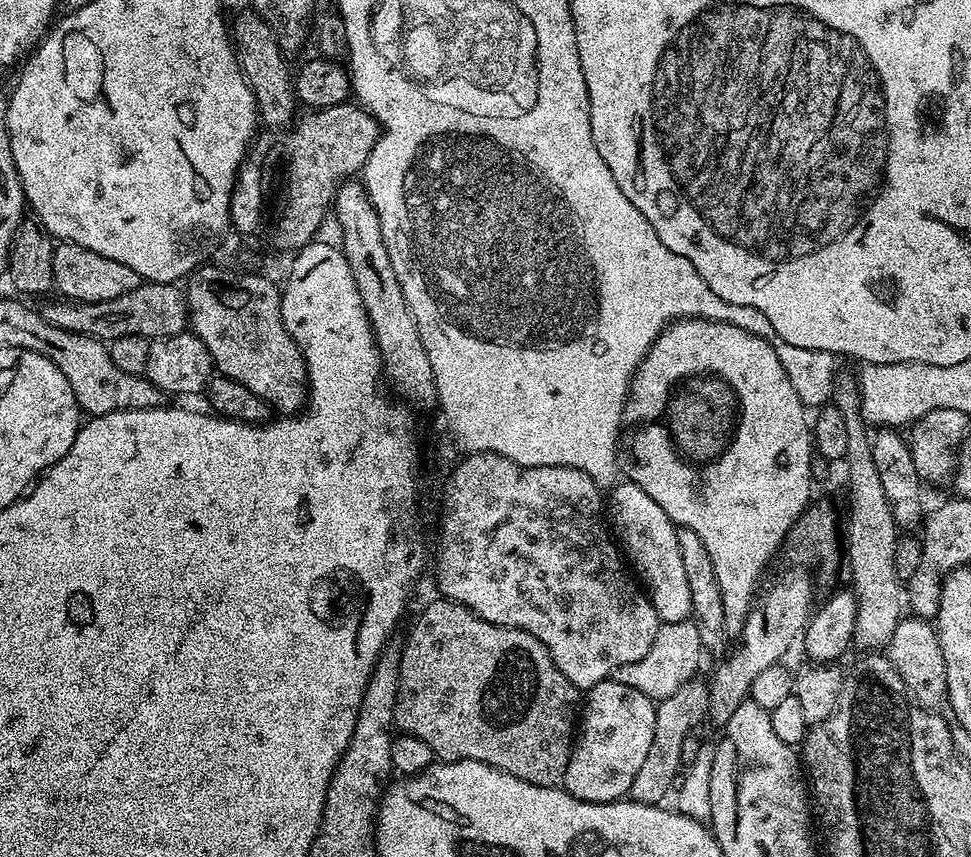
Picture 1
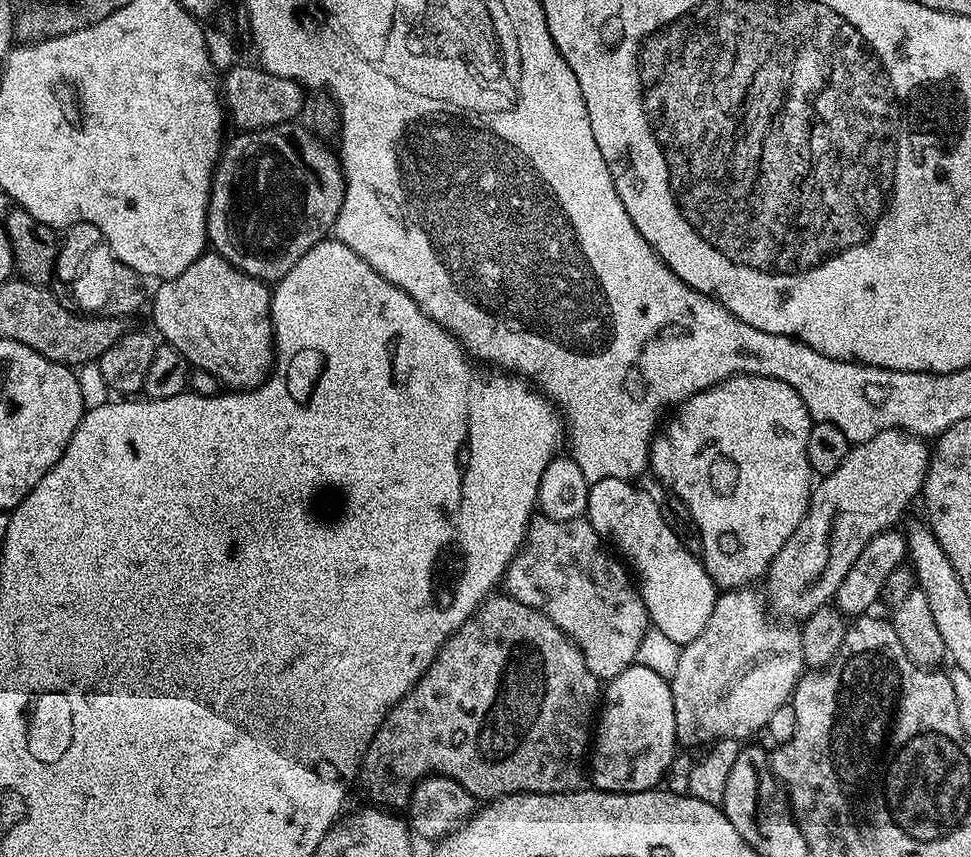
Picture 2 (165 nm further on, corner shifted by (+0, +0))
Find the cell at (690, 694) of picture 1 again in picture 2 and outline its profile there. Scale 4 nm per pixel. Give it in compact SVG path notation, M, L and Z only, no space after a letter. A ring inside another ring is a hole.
M749 586L721 591L716 598L714 614L710 614L710 622L706 622L706 630L702 630L694 642L681 647L678 670L670 677L676 739L681 745L707 745L730 739L747 741L744 739L754 735L759 728L760 731L767 729L774 710L791 701L796 683L805 675L799 627L773 618L765 597L761 593L759 596L756 590Z

